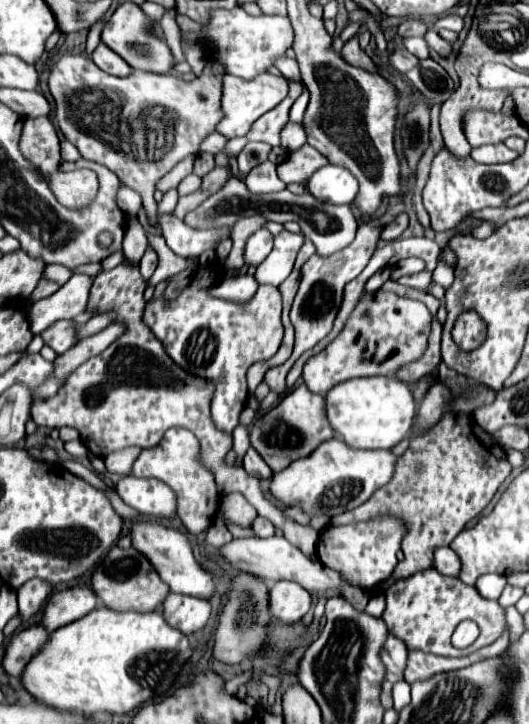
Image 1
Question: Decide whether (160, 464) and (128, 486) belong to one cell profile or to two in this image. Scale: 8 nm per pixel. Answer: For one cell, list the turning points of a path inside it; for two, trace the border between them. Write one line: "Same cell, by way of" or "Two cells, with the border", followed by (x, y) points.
Two cells, with the border (131, 474), (132, 476), (140, 478), (159, 479), (159, 481), (163, 481), (163, 483), (166, 483), (175, 492), (176, 516)

